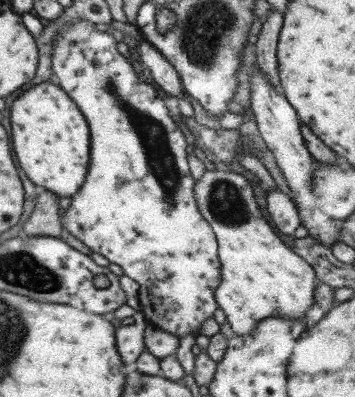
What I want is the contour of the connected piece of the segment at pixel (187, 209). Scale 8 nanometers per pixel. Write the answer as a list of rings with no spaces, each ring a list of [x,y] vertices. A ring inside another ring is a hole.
[[[78,20],[72,26],[68,26],[66,30],[60,30],[56,34],[56,40],[52,42],[52,47],[54,47],[54,54],[52,54],[52,71],[54,71],[54,76],[60,80],[59,86],[62,87],[62,90],[78,105],[80,111],[86,117],[91,133],[91,160],[88,176],[86,176],[82,188],[78,190],[79,192],[72,197],[70,207],[65,210],[65,215],[60,220],[64,228],[80,242],[90,247],[93,252],[105,256],[112,264],[122,267],[125,276],[138,282],[138,297],[140,306],[142,306],[141,313],[148,323],[179,338],[188,335],[196,336],[199,334],[204,320],[212,318],[214,312],[219,308],[214,298],[214,292],[216,292],[218,284],[222,282],[222,266],[220,257],[218,257],[218,241],[216,241],[214,229],[210,227],[210,223],[202,216],[194,197],[194,184],[196,184],[196,181],[190,173],[188,154],[186,153],[190,140],[171,116],[168,107],[164,104],[164,99],[158,96],[156,89],[150,82],[142,81],[138,78],[136,72],[132,69],[132,64],[116,49],[116,45],[117,42],[114,36],[112,36],[112,32],[100,31],[96,24],[90,24],[88,20]]]

